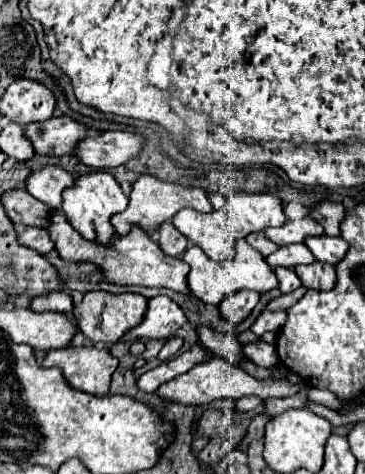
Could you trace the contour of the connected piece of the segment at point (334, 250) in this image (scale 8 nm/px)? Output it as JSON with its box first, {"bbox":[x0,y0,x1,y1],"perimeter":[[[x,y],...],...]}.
{"bbox":[305,235,349,265],"perimeter":[[[327,235],[309,237],[305,245],[311,249],[317,261],[329,263],[329,265],[337,265],[349,249],[349,243],[343,237],[327,237]]]}

